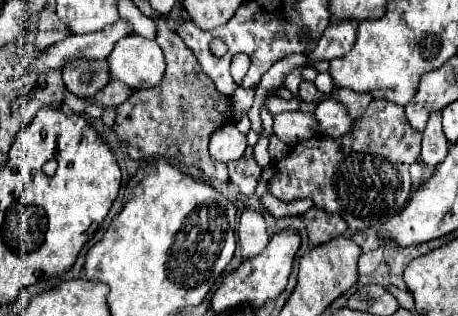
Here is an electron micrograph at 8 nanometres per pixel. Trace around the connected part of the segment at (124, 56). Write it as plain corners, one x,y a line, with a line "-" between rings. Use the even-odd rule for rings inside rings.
126,35
120,39
106,61
110,65
110,77
122,81
130,89
156,87
166,71
166,61
158,43
140,35

